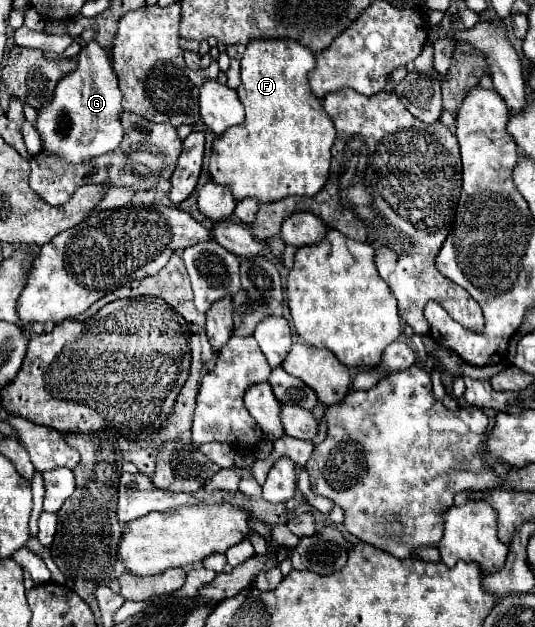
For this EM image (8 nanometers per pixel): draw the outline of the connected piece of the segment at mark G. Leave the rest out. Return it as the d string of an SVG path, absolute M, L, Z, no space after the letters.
M96 41L86 43L78 55L76 71L58 81L52 103L38 111L38 133L42 135L44 155L80 163L118 149L124 135L120 125L120 103L122 93L112 69L112 59Z

